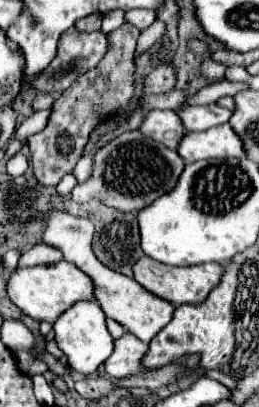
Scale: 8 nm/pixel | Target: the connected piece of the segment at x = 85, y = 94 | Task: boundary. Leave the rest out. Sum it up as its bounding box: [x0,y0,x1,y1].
[27,23,139,185]

